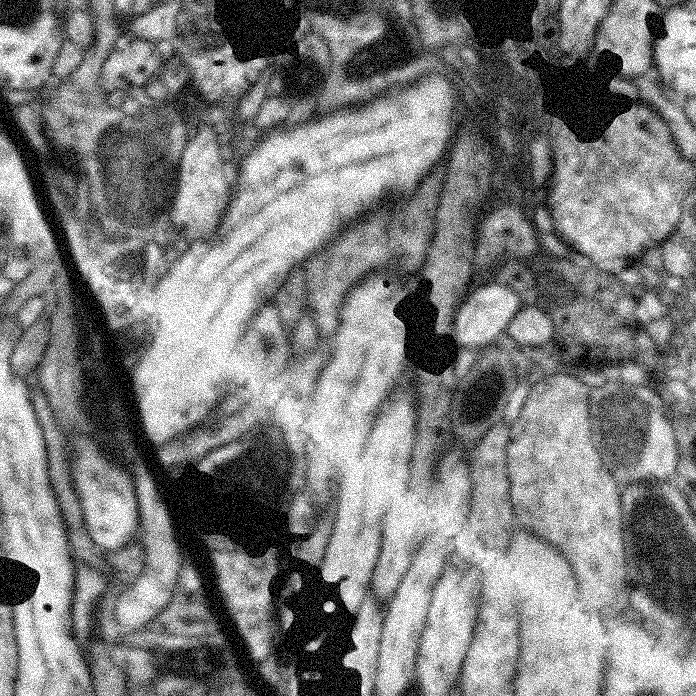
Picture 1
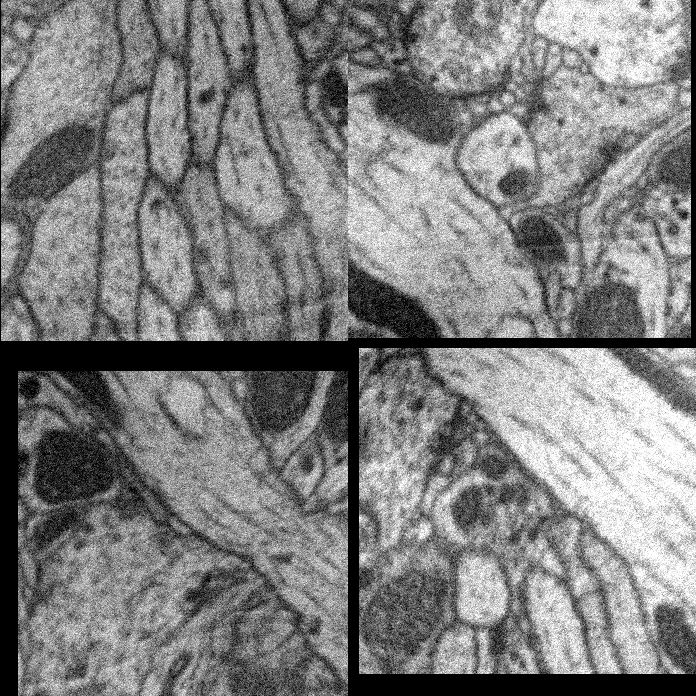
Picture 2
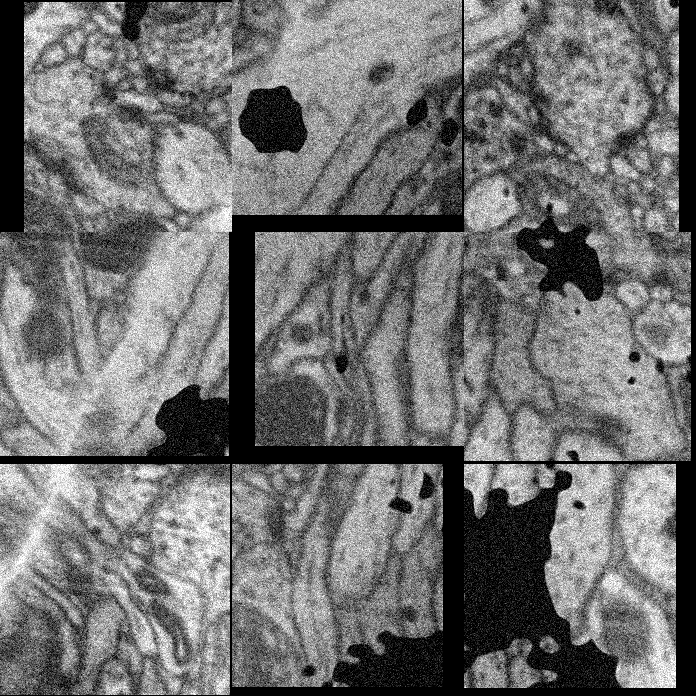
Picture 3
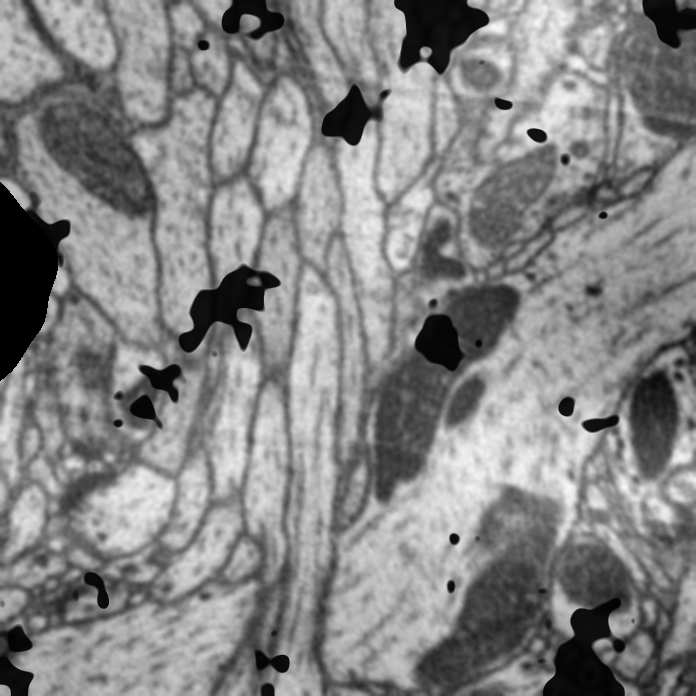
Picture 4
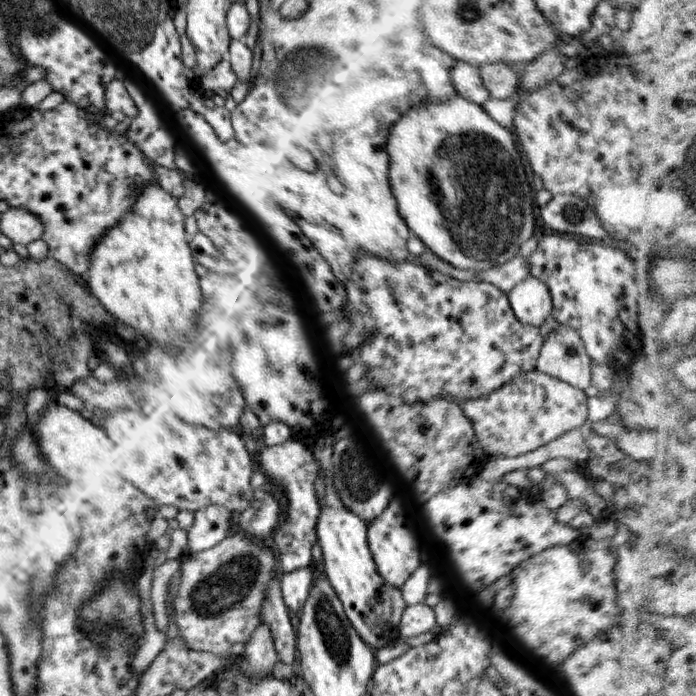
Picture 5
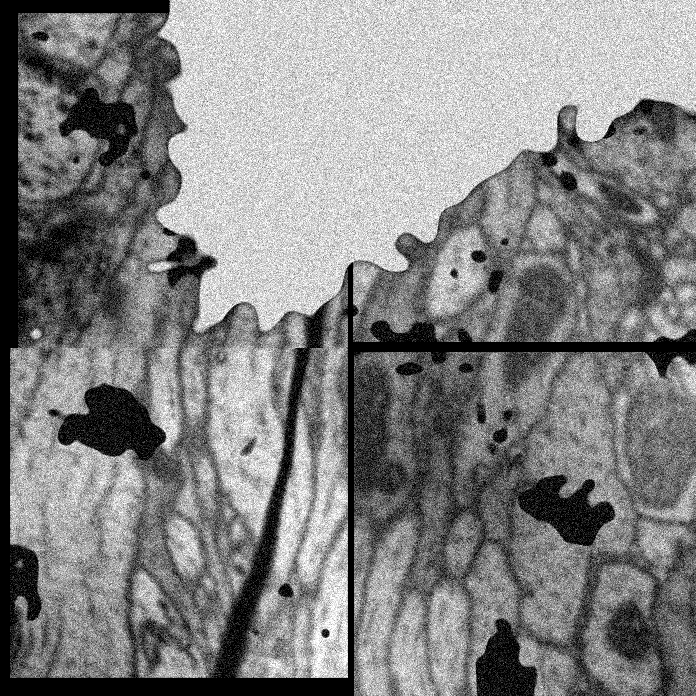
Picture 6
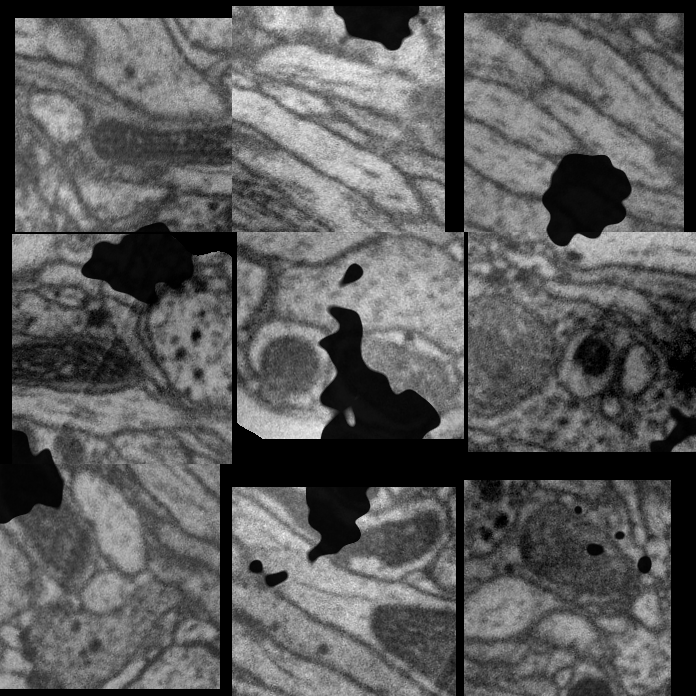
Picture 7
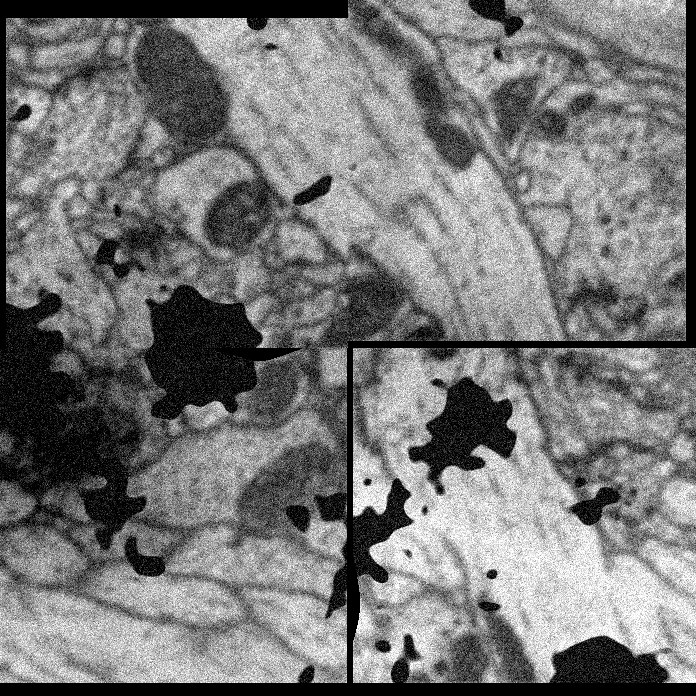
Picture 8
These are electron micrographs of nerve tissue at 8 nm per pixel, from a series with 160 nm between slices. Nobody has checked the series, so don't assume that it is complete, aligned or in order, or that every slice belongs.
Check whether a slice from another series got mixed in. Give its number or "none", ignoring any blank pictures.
5

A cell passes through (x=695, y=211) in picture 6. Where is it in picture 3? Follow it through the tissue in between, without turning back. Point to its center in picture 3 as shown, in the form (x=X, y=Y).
(x=667, y=142)

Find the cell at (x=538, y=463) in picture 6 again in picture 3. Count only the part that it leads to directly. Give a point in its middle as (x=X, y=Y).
(x=609, y=384)

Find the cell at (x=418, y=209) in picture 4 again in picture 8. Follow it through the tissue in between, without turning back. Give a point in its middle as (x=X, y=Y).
(x=511, y=86)

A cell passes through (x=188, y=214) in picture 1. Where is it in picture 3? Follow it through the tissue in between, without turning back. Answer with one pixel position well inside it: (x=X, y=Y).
(x=190, y=167)

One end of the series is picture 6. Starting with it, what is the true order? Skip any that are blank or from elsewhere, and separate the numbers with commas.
6, 7, 1, 3, 2, 8, 4

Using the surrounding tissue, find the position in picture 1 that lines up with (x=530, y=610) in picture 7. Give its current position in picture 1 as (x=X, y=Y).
(x=214, y=181)

